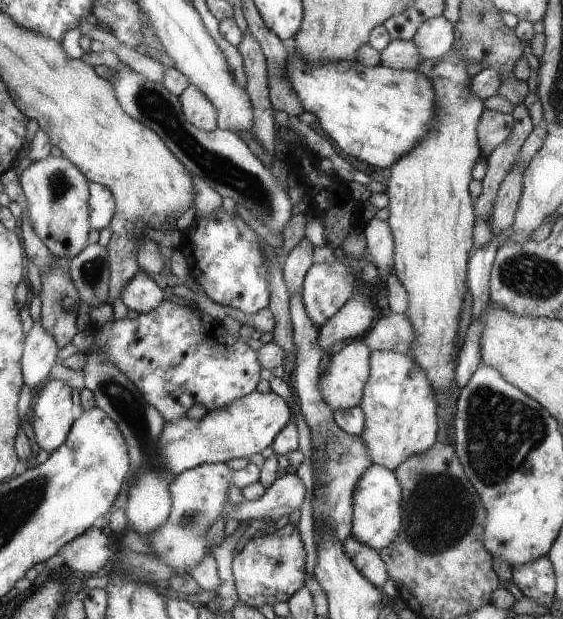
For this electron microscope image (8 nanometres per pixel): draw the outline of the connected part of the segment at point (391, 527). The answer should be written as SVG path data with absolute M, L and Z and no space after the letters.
M372 465L360 476L354 498L354 523L351 528L352 538L360 544L368 545L379 551L394 542L403 527L403 485L392 469Z

